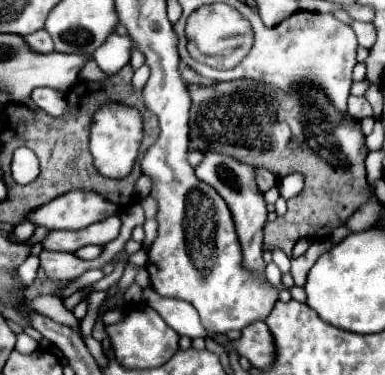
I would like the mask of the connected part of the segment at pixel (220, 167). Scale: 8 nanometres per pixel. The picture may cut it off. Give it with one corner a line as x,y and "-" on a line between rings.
205,153
199,167
195,167
195,175
213,185
215,191
227,201
227,207
233,215
235,229
243,247
243,265
251,271
263,273
265,263
261,259
263,253
263,225
267,221
267,205
263,199
263,193
259,191
255,183
255,171
251,165
243,165
241,161
235,161
235,157
227,157
225,153

